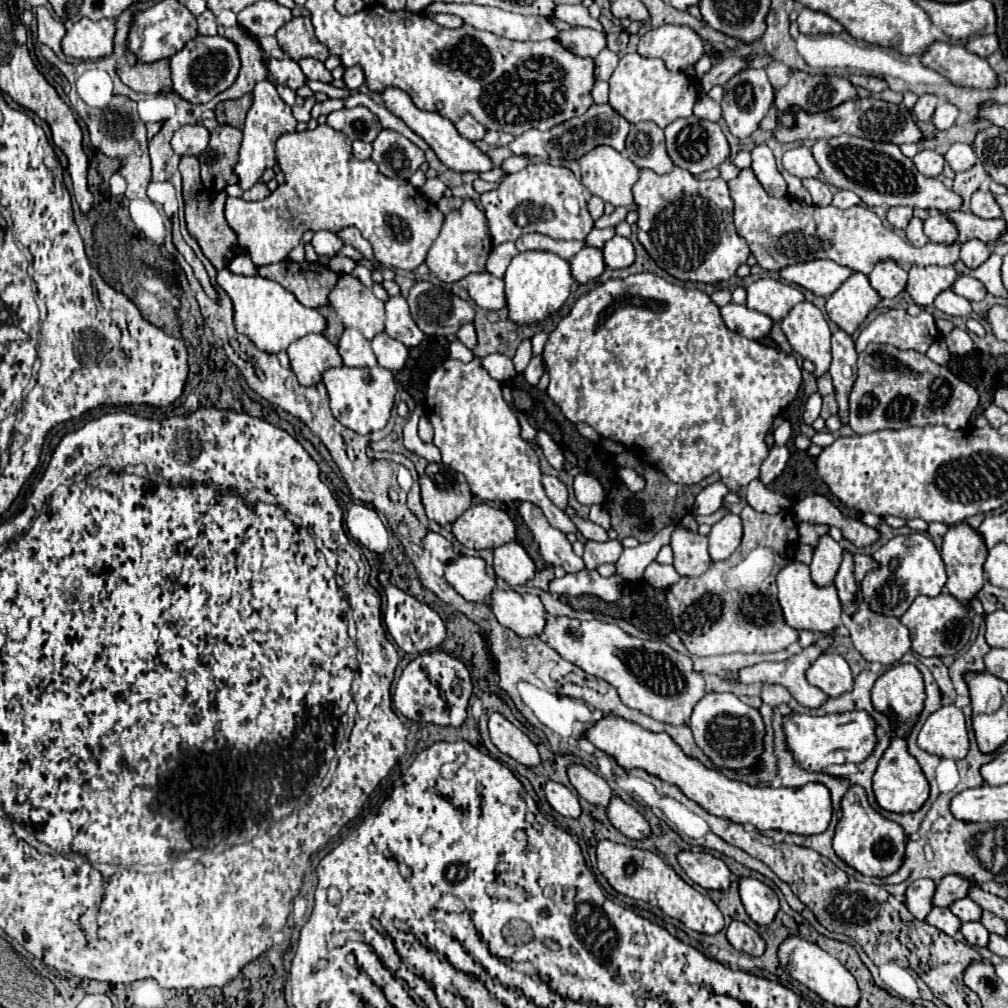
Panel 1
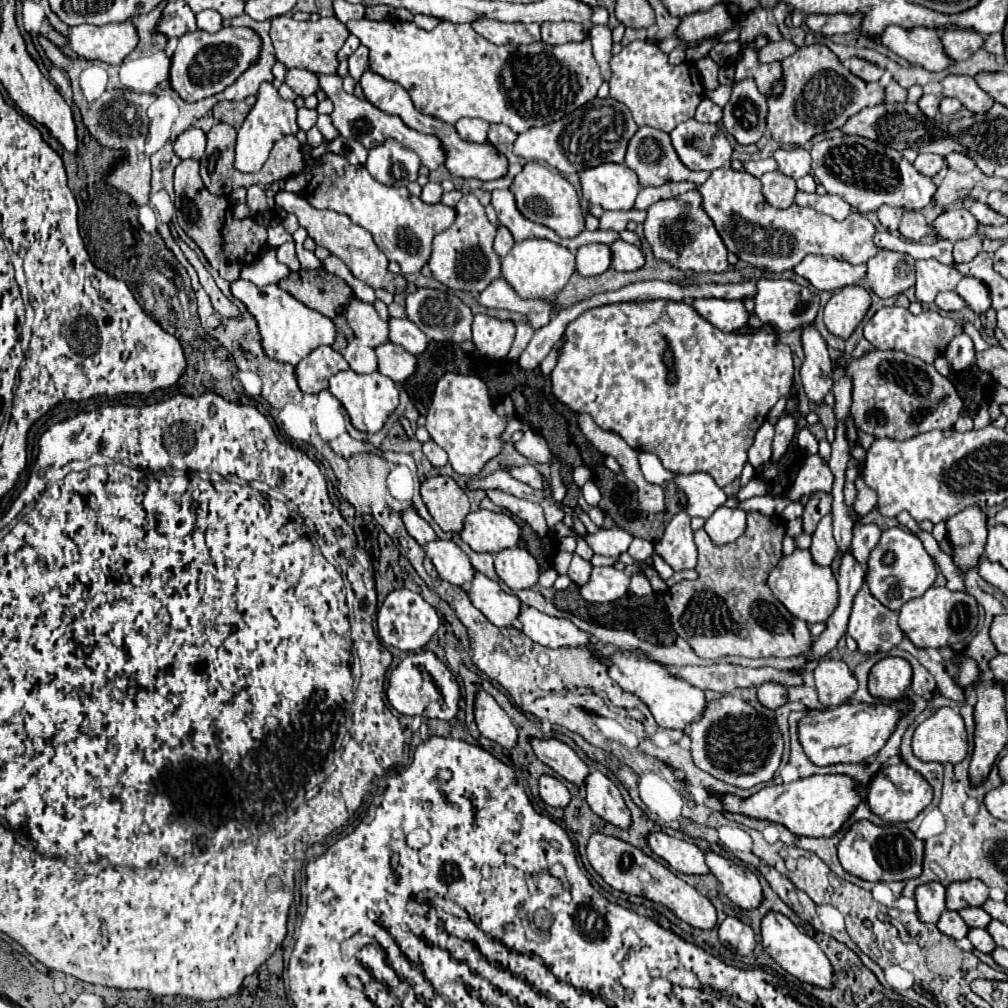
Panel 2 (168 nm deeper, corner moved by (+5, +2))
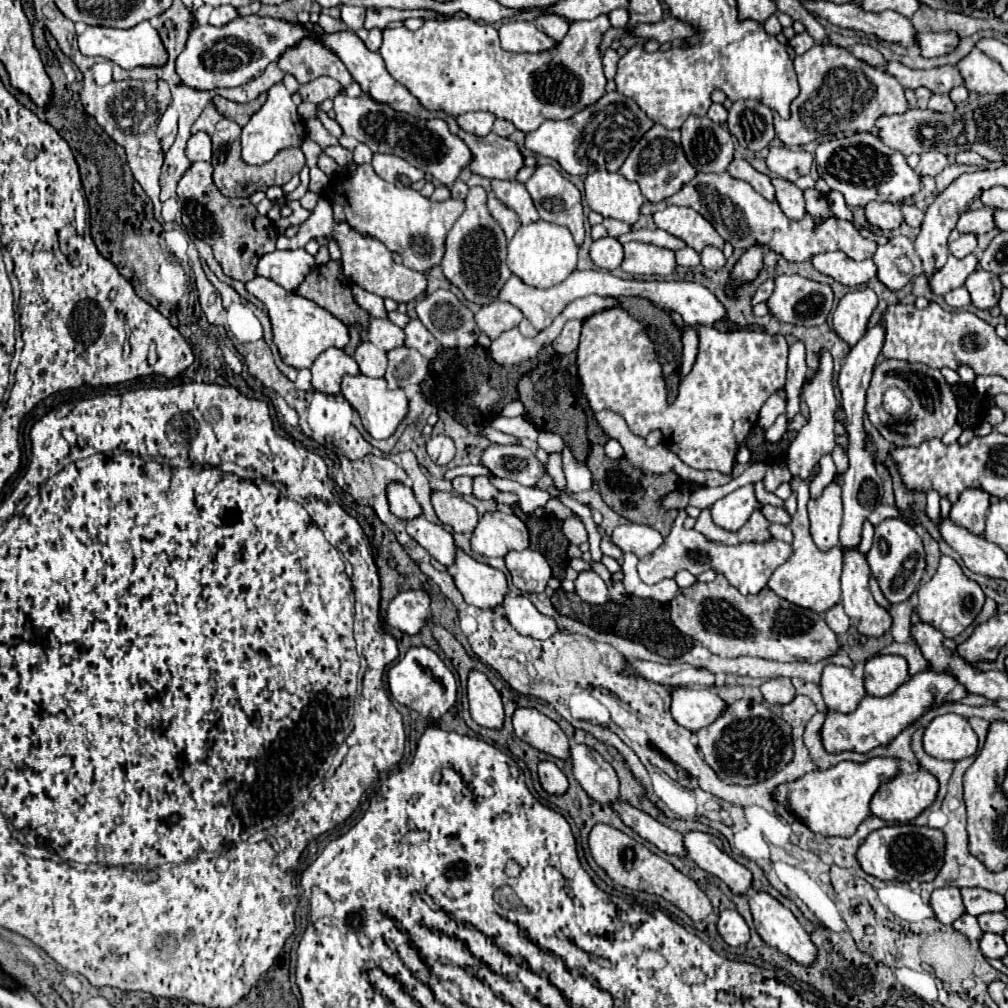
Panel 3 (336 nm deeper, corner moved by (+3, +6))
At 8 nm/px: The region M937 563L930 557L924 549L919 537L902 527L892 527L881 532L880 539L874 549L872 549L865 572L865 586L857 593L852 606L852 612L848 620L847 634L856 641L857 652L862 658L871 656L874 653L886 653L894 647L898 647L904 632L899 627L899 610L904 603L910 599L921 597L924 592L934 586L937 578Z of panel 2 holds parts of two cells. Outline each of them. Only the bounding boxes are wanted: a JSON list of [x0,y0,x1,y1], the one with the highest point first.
[[865,527,937,612],[847,586,905,658]]

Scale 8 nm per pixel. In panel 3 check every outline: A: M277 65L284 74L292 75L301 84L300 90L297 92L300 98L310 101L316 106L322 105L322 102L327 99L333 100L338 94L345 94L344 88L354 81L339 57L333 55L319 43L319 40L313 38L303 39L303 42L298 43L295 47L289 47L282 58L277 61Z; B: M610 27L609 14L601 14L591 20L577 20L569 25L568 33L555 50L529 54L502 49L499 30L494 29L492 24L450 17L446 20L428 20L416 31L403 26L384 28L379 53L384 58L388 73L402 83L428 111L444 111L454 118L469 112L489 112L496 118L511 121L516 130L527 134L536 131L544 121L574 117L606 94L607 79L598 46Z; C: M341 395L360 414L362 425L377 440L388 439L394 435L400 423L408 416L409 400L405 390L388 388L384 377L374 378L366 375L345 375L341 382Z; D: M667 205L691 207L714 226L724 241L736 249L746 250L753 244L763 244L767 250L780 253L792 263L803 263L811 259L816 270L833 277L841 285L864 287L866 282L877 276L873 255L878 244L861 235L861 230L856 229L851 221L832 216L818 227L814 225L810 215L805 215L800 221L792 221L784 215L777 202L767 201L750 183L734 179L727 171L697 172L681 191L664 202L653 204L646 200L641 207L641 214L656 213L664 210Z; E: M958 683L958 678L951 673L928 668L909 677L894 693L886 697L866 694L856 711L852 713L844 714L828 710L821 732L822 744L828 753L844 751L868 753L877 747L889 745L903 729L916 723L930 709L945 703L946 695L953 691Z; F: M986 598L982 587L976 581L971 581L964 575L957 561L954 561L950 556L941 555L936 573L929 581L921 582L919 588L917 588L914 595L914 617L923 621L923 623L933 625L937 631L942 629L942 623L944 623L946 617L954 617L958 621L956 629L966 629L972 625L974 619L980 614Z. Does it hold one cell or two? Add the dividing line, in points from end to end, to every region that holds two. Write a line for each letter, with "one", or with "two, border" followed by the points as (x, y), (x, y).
A: two, border (301, 84), (324, 75), (334, 78), (344, 87)
B: one
C: one
D: two, border (810, 258), (820, 252), (839, 249), (855, 260), (872, 258)
E: one
F: one

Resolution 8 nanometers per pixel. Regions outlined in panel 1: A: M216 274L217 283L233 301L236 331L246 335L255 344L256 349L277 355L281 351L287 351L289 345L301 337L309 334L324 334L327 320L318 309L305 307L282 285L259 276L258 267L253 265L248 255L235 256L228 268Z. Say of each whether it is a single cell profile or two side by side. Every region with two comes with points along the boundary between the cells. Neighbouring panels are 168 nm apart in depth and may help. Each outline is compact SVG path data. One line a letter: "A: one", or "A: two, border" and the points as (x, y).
A: two, border (227, 270), (247, 276), (257, 274)

